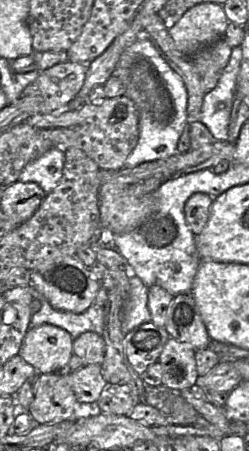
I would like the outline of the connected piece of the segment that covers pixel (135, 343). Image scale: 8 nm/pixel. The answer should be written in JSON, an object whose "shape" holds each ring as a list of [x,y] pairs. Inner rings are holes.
{"shape":[[[151,321],[124,335],[123,347],[126,360],[138,375],[141,376],[158,361],[168,338],[166,329],[156,326]]]}

